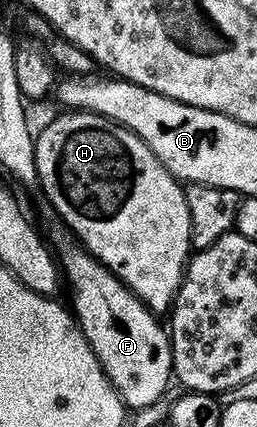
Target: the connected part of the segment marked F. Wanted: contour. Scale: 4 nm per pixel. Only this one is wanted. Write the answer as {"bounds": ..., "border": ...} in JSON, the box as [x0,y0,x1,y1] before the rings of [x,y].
{"bounds":[59,244,173,410],"border":[[[72,244],[59,254],[59,265],[67,283],[67,290],[73,293],[71,313],[77,319],[83,336],[91,344],[103,372],[109,383],[117,391],[126,407],[141,410],[144,406],[153,406],[161,398],[161,393],[168,388],[173,378],[173,343],[169,340],[168,329],[159,323],[158,315],[154,314],[141,299],[136,298],[123,283],[105,266],[102,266],[88,250],[80,245]]]}

